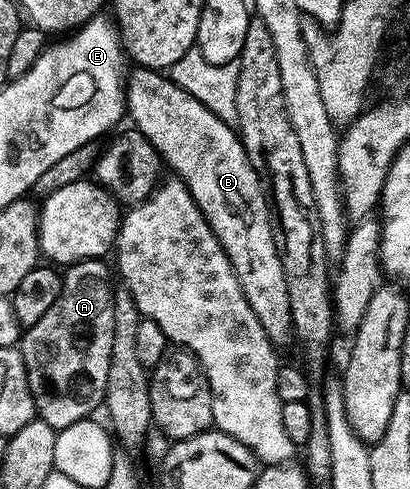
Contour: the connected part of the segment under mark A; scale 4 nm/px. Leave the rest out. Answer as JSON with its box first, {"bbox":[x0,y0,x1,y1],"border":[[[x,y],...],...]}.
{"bbox":[20,259,115,432],"border":[[[85,259],[79,263],[71,263],[61,272],[62,288],[60,289],[60,297],[52,304],[52,309],[48,309],[48,313],[44,313],[44,317],[40,317],[40,321],[36,321],[36,325],[25,328],[20,335],[20,350],[22,353],[22,361],[26,368],[26,376],[28,377],[28,389],[30,396],[34,402],[34,410],[37,418],[48,421],[48,425],[52,425],[54,430],[59,432],[68,425],[76,425],[76,421],[91,418],[95,414],[94,410],[103,406],[106,397],[106,386],[108,385],[108,361],[112,357],[112,329],[114,328],[114,293],[115,284],[110,284],[110,271],[105,267],[102,259]]]}

